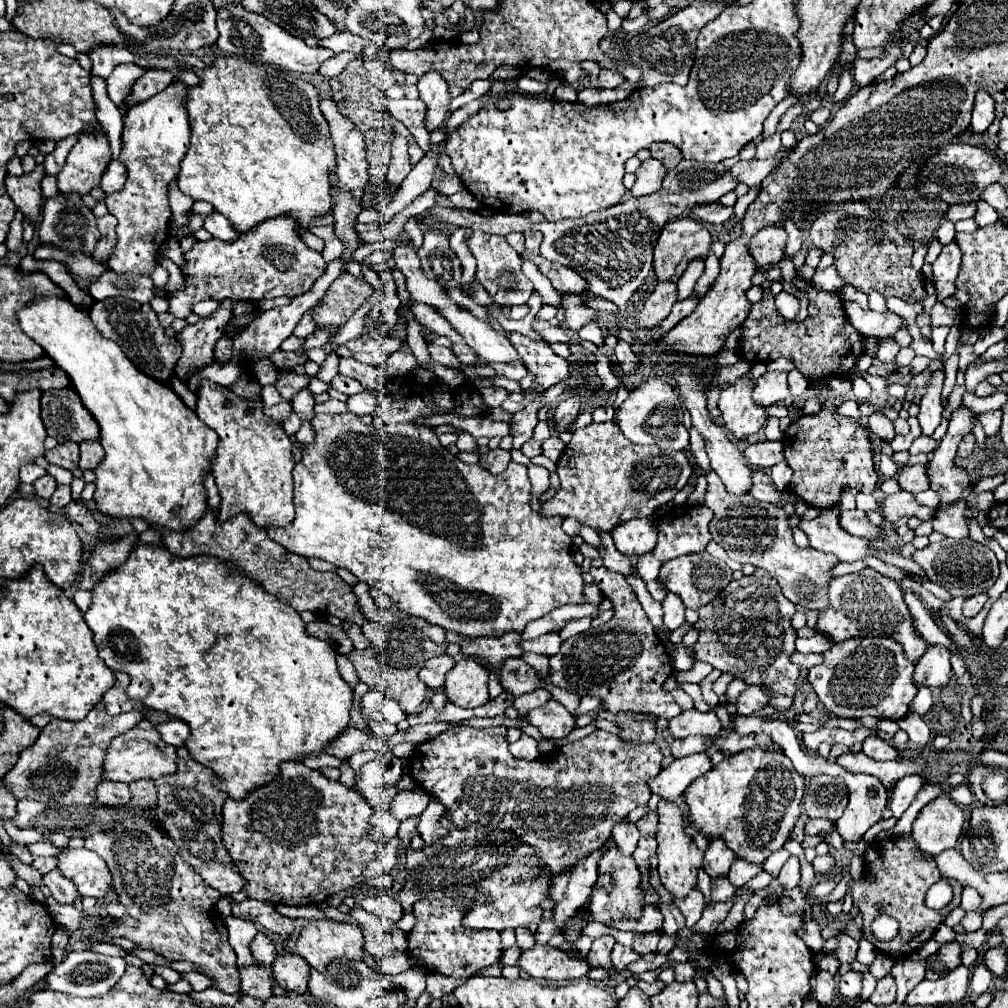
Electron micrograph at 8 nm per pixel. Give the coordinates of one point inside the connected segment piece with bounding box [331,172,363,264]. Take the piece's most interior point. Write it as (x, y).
(345, 212)

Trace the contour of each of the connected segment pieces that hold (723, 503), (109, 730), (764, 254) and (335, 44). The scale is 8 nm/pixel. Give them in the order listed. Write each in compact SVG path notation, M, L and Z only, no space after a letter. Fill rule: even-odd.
M715 472L707 476L707 482L709 486L705 494L705 504L715 512L713 520L709 522L709 532L713 540L721 548L725 548L729 558L767 570L779 582L785 598L793 604L801 604L803 608L813 612L825 610L827 588L829 582L835 578L831 570L839 564L839 560L833 554L825 554L813 548L797 548L783 508L757 502L751 494L729 496Z
M99 702L85 720L79 722L69 722L69 720L57 720L53 718L39 734L39 738L35 740L35 744L31 744L29 748L25 748L17 760L17 764L9 770L9 772L17 772L17 798L31 798L31 800L53 800L57 798L63 806L85 806L85 804L93 804L95 802L95 788L101 782L101 766L103 766L103 758L105 758L105 750L109 746L109 742L131 730L133 726L139 724L141 720L141 712L125 712L119 716L109 716L105 712L105 706Z
M767 226L759 230L749 242L749 254L757 260L757 266L775 266L787 244L787 232L779 226Z
M347 32L347 34L333 34L333 36L323 38L319 42L321 48L329 48L335 54L339 54L339 52L355 52L355 54L359 54L365 44L369 44L369 40L365 40L361 36L355 36L351 32Z

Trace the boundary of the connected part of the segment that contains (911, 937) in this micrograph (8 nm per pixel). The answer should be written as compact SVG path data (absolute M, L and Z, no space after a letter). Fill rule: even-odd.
M895 836L895 838L877 840L863 854L865 876L859 882L855 882L855 880L847 882L847 888L853 898L853 906L859 910L859 914L863 914L863 936L873 944L875 952L889 954L895 960L907 958L913 952L917 952L935 934L937 926L945 920L945 916L953 908L957 908L961 902L963 886L957 880L947 880L953 886L953 894L955 894L951 904L945 906L943 910L931 910L925 906L925 902L923 902L925 894L935 882L941 880L941 874L939 874L933 858L917 858L915 850L917 850L917 844L913 842L911 836ZM897 870L905 870L905 872L901 872L901 876L897 878ZM877 912L887 912L891 918L899 920L901 928L899 928L899 934L895 936L895 940L879 942L873 938L871 922L877 918Z

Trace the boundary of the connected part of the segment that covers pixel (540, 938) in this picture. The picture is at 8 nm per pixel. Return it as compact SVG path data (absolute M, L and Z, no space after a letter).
M543 920L543 922L539 922L537 932L535 932L535 944L547 944L547 940L549 940L553 934L557 934L557 932L559 932L559 930L557 930L557 926L555 926L553 920Z

